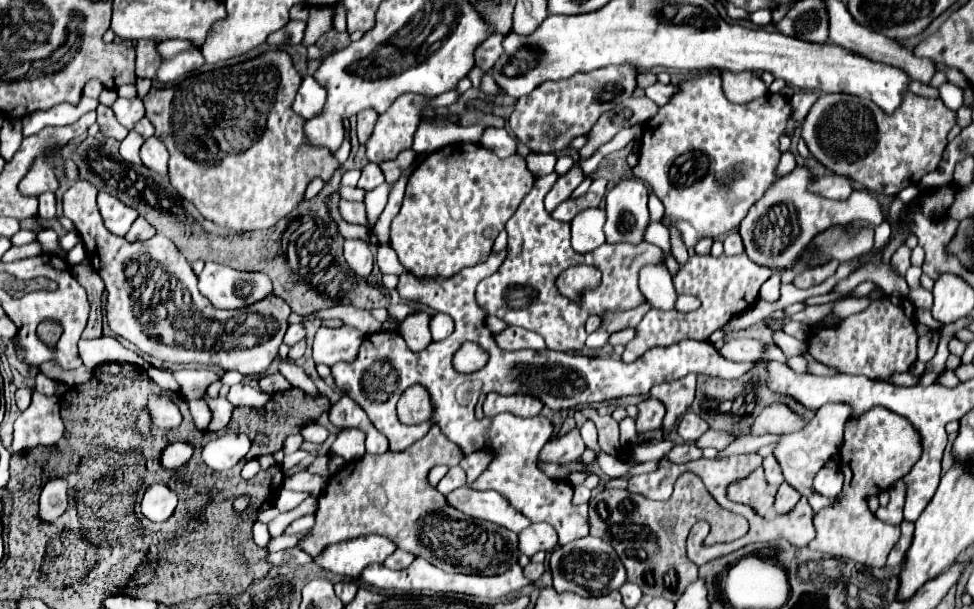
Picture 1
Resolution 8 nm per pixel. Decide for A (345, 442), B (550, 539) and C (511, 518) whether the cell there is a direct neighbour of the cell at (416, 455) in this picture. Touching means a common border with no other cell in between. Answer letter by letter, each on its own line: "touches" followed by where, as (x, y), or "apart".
A: touches (355, 460)
B: touches (517, 544)
C: touches (479, 518)

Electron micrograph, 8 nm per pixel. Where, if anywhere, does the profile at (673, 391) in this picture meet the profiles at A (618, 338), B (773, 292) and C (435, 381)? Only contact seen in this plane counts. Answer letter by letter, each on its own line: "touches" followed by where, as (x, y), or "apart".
A: apart
B: apart
C: touches (670, 380)

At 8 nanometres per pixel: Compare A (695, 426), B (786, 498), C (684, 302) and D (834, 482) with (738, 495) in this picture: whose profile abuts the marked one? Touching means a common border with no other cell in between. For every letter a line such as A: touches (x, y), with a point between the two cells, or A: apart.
A: apart
B: touches (773, 501)
C: apart
D: apart

